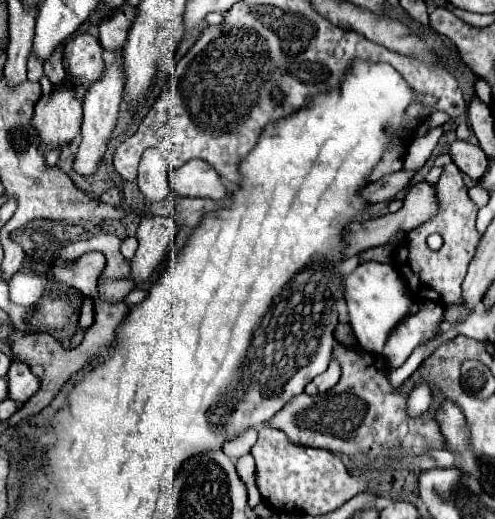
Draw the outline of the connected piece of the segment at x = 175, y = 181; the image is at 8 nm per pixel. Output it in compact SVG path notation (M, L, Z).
M192 159L180 169L172 169L170 185L180 197L208 197L226 201L230 189L224 185L220 173L202 159Z

